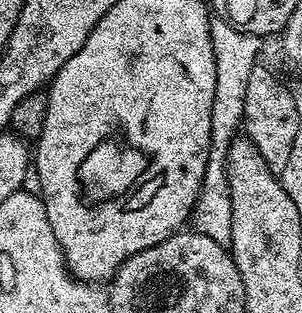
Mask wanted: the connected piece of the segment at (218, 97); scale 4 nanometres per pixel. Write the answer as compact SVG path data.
M213 19L209 22L211 45L215 47L215 103L211 105L211 147L208 151L207 171L203 175L203 183L191 218L191 221L199 221L196 232L207 231L211 239L215 239L215 227L219 223L227 223L231 197L225 174L225 156L242 126L248 80L251 70L259 63L259 49L263 45L262 38L253 37L250 33L235 28L227 19L220 20Z

